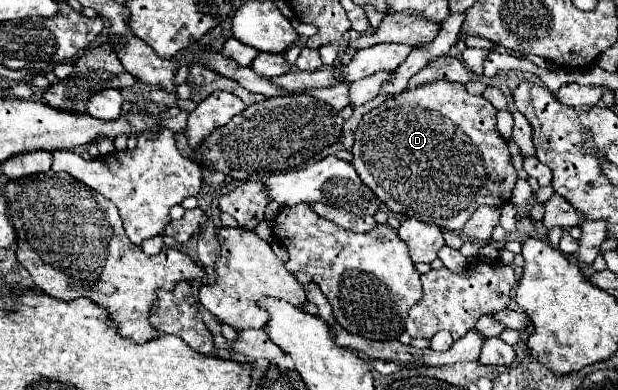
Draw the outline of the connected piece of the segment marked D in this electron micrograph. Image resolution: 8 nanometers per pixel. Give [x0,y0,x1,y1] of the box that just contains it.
[352,81,518,231]

